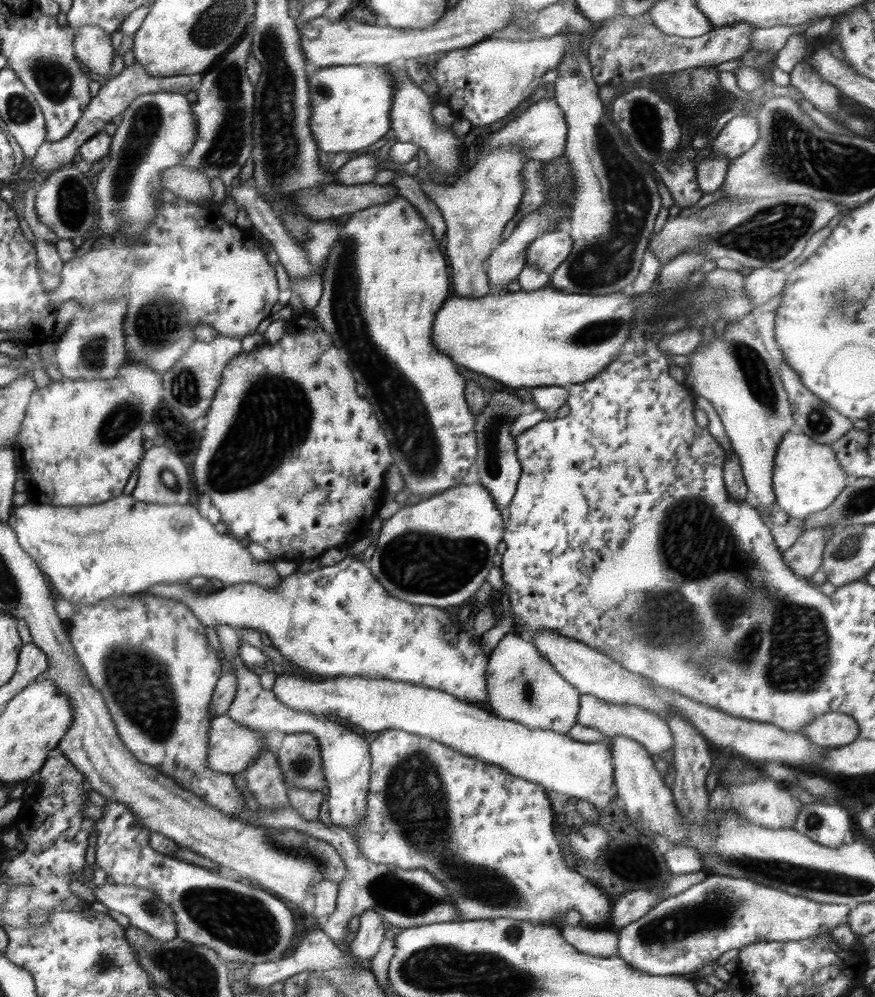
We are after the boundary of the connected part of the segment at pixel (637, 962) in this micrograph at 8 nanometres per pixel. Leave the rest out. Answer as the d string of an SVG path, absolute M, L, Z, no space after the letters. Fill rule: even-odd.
M708 874L703 882L688 888L682 896L672 896L657 902L642 918L619 929L618 958L624 960L628 967L652 976L694 976L702 967L714 965L724 952L732 948L738 950L763 940L806 940L829 934L836 926L847 922L849 910L846 905L817 903L802 896L792 896L778 888L754 884L753 880L742 877ZM666 948L670 948L668 952L674 952L672 960L662 958Z

